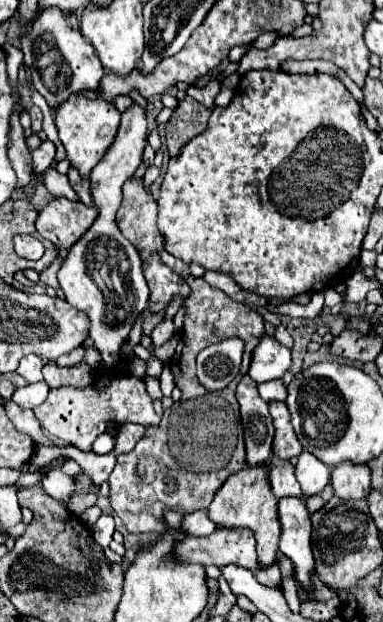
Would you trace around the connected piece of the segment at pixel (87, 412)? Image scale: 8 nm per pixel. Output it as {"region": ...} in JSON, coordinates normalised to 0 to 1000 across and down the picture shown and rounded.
{"region":[[[305,585],[295,592],[295,601],[285,608],[285,617],[264,627],[253,617],[238,617],[227,624],[191,624],[164,621],[128,630],[123,643],[86,656],[107,688],[144,704],[159,704],[170,714],[196,717],[217,727],[238,727],[238,717],[258,698],[279,691],[290,678],[300,682],[368,682],[368,685],[415,685],[420,672],[399,659],[399,643],[379,627],[379,614],[326,595],[321,585]]]}

